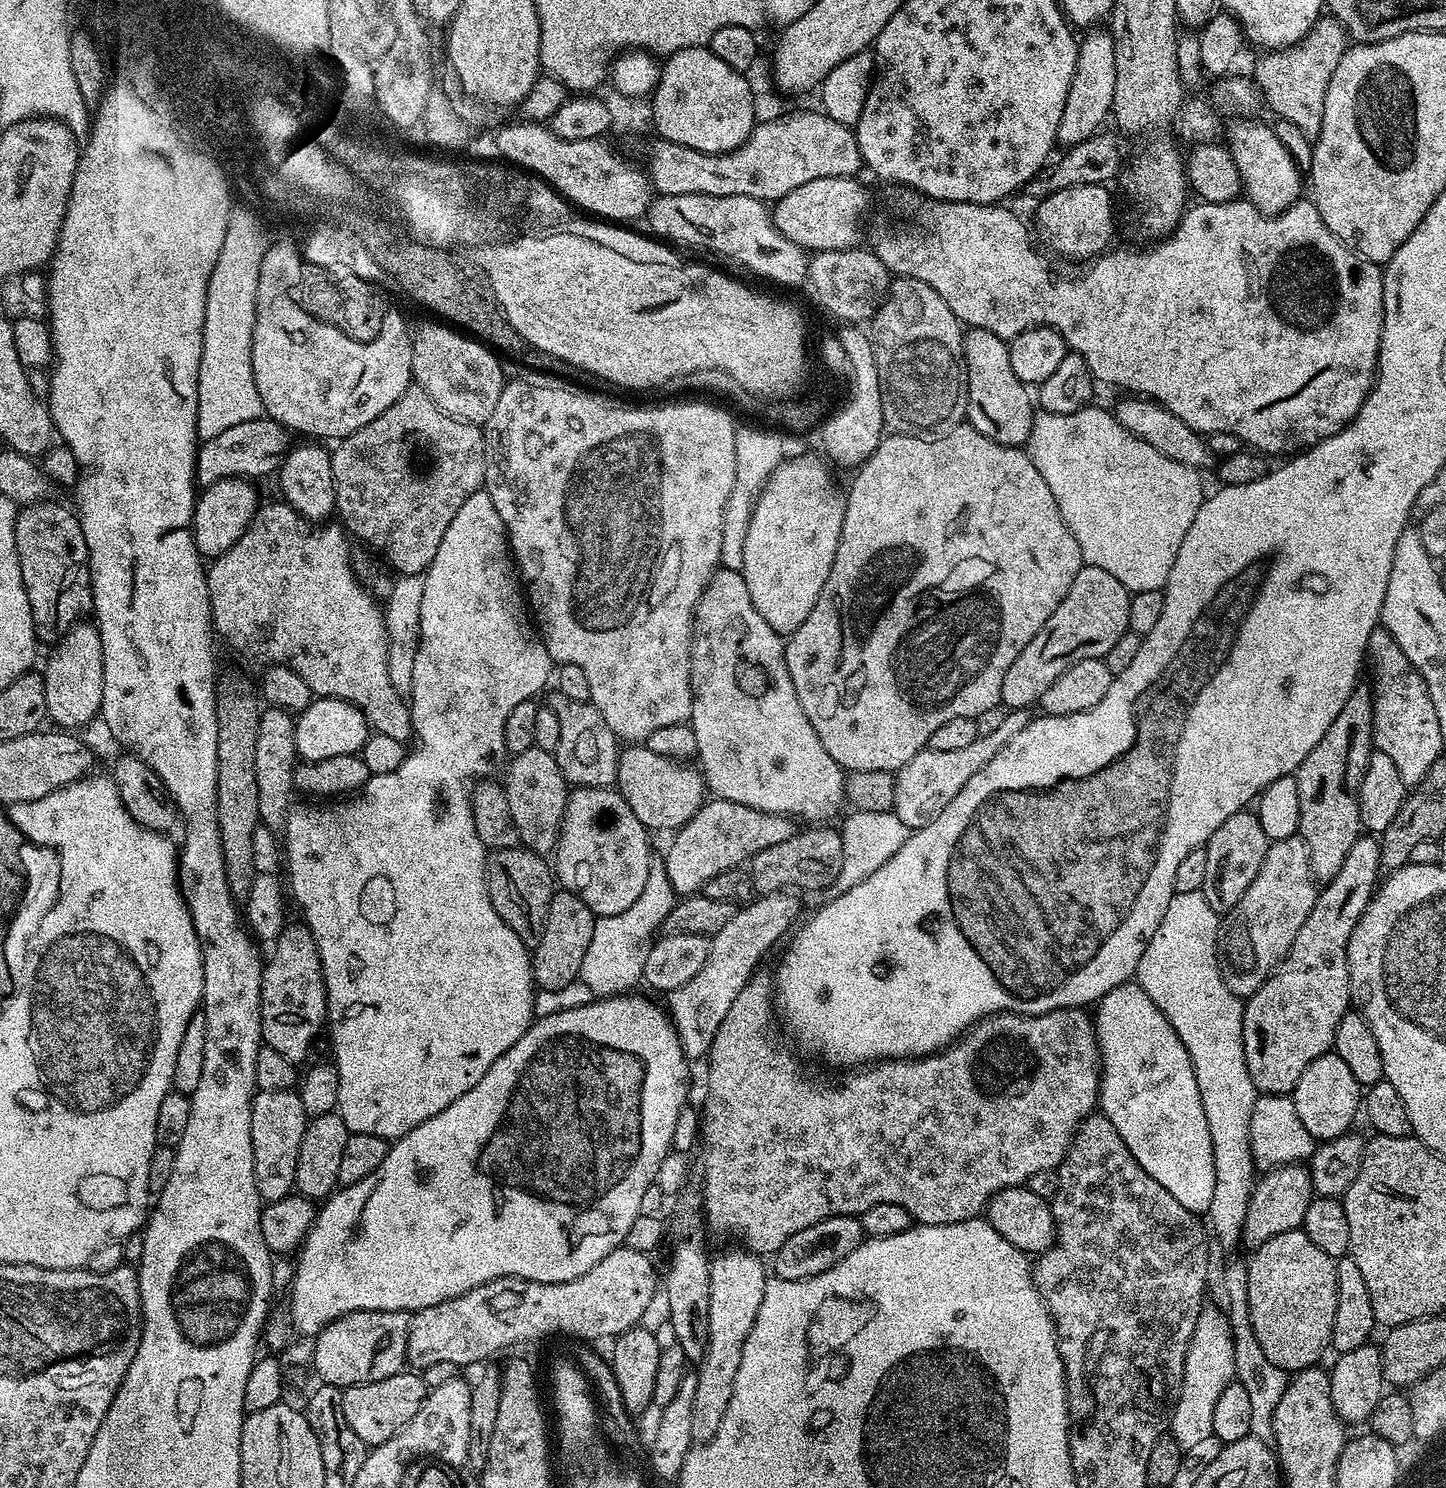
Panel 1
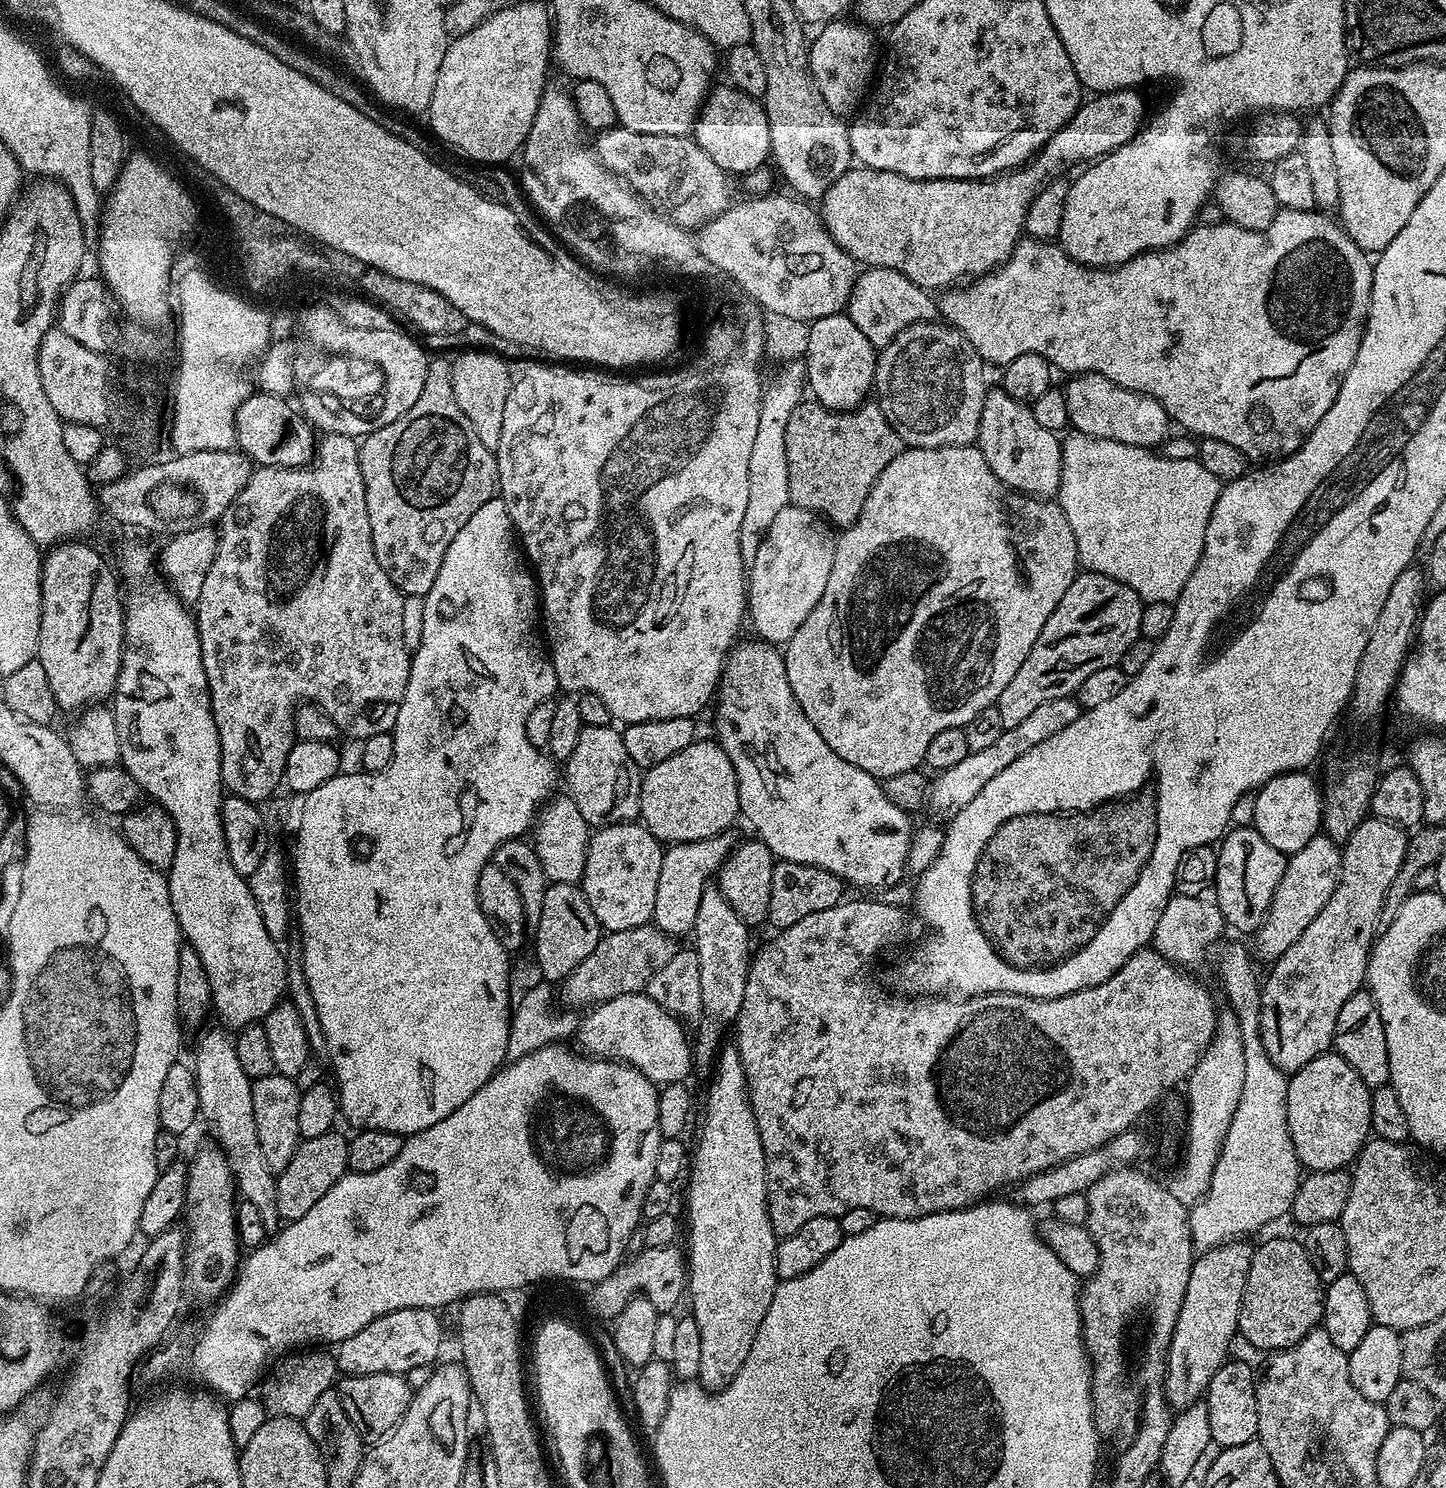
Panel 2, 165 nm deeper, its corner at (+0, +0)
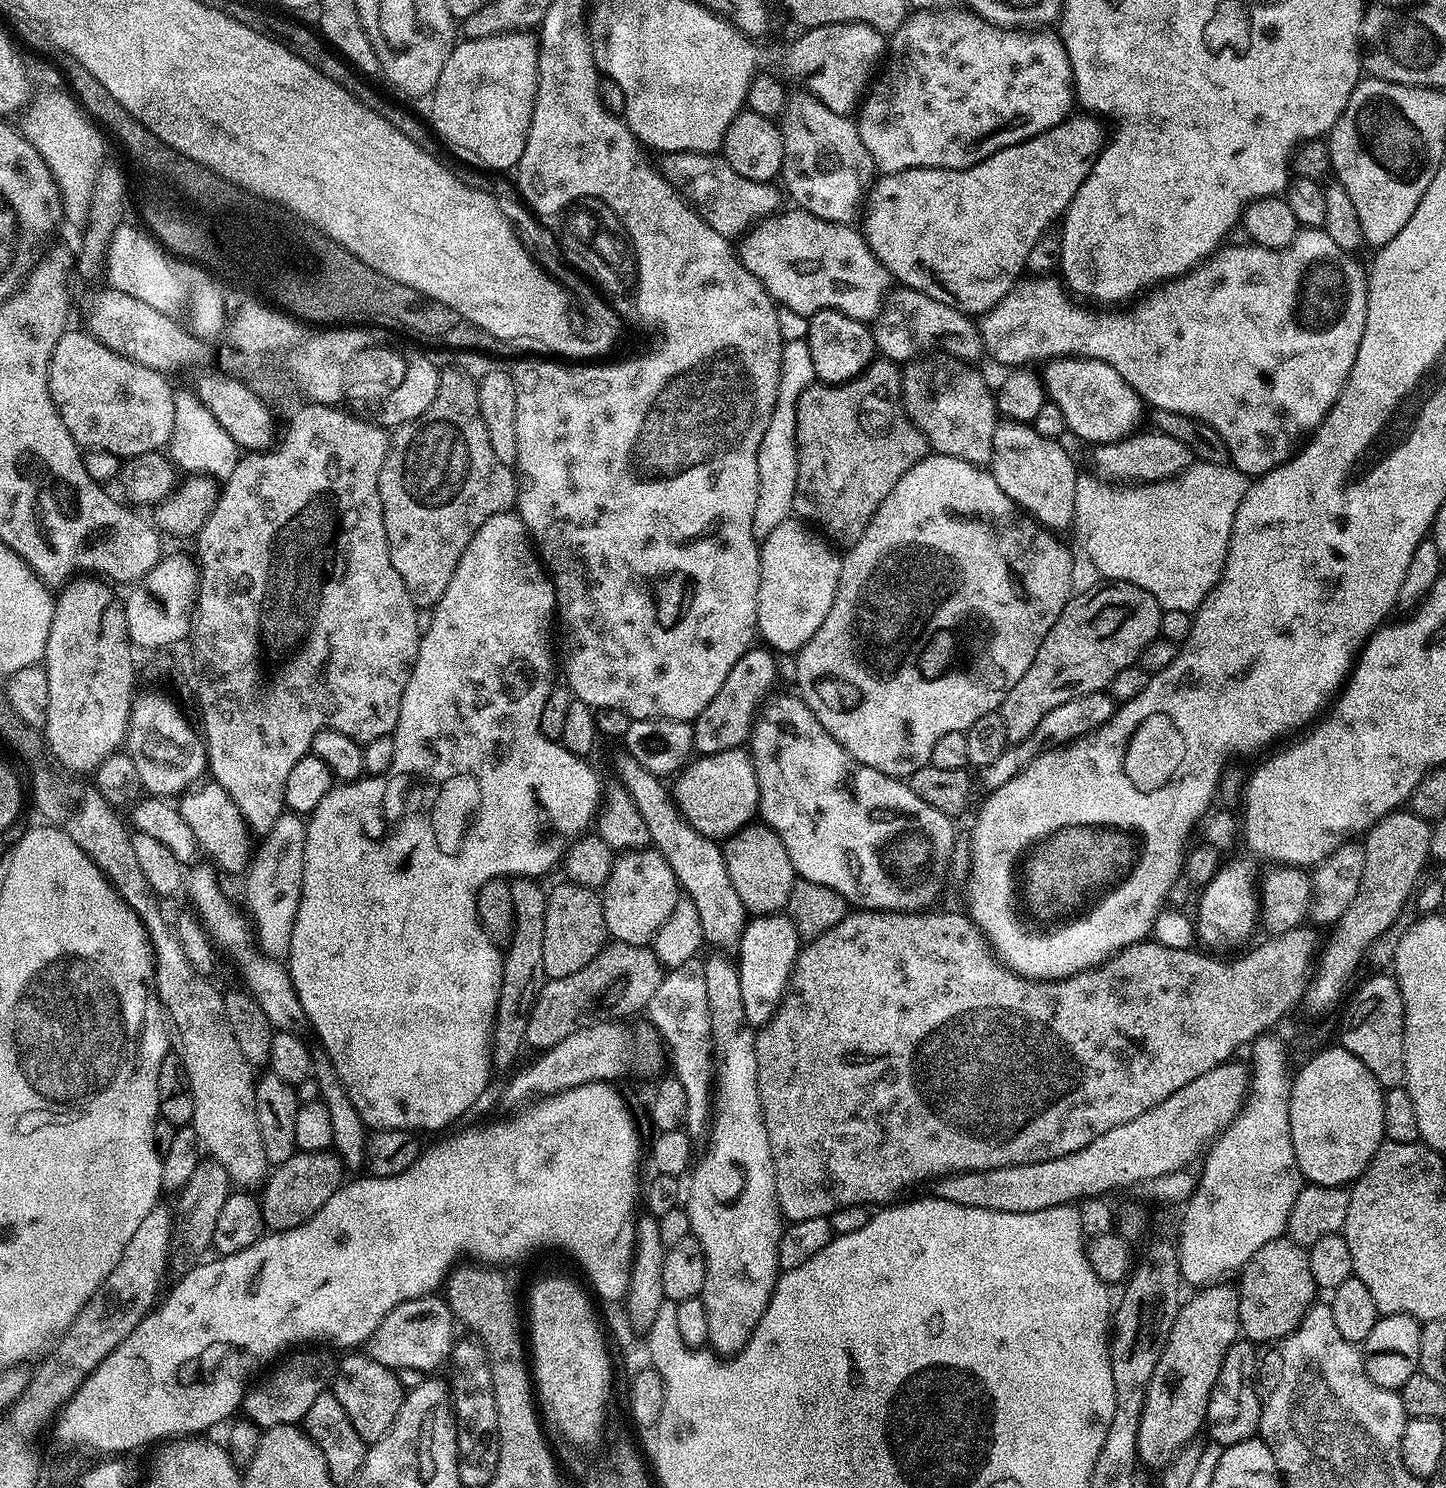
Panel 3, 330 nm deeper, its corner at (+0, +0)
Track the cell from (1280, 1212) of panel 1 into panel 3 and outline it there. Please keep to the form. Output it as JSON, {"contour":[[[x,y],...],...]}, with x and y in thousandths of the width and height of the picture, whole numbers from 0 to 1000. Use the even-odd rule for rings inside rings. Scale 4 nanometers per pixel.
{"contour":[[[849,862],[832,865],[822,876],[815,877],[812,891],[809,894],[809,899],[798,918],[798,926],[795,926],[795,931],[793,934],[791,947],[788,951],[787,965],[786,966],[786,977],[789,985],[804,988],[813,982],[819,973],[828,967],[835,953],[835,940],[840,934],[840,929],[842,926],[842,921],[845,921],[845,913],[848,913],[848,907],[858,897],[856,875],[858,869]]]}

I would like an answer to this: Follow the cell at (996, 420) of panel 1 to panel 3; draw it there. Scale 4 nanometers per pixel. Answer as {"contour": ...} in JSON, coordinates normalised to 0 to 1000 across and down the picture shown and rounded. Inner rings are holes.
{"contour":[[[692,284],[687,289],[685,313],[686,321],[690,324],[693,332],[698,333],[703,341],[710,344],[717,352],[725,356],[741,356],[743,348],[746,318],[734,299],[729,296],[721,295],[711,285]]]}

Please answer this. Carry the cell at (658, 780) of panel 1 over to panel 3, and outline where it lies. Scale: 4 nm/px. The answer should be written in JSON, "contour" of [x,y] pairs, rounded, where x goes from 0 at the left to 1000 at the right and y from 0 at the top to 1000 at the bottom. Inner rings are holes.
{"contour":[[[514,502],[479,510],[467,523],[465,534],[473,550],[481,558],[493,565],[501,565],[522,550],[526,531],[519,506]]]}

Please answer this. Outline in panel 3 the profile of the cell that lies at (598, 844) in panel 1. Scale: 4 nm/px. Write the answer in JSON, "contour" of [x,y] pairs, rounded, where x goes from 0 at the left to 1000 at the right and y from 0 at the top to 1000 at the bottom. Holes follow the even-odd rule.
{"contour":[[[444,571],[433,573],[425,576],[423,587],[416,596],[416,604],[421,630],[424,632],[436,636],[448,636],[455,628],[458,620],[461,620],[461,617],[463,617],[466,609],[472,604],[472,599],[466,586],[459,576],[453,571]]]}

